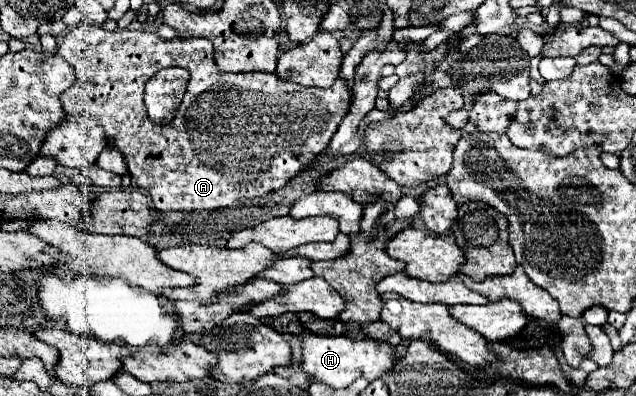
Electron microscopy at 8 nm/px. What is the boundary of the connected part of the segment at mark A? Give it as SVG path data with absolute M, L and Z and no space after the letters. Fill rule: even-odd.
M79 23L75 25L65 37L63 37L63 43L59 45L57 53L55 55L61 55L67 63L71 63L77 71L77 81L71 89L67 89L63 95L61 95L61 103L63 103L63 109L65 113L73 115L73 113L87 113L87 115L93 115L103 131L105 131L105 141L109 147L117 147L127 163L127 171L129 171L129 177L131 177L131 185L135 187L141 187L145 191L149 191L151 199L153 199L153 205L155 209L159 211L201 211L201 209L221 209L221 207L231 207L239 201L245 201L245 199L255 199L255 197L265 197L267 193L273 193L273 191L279 191L289 179L293 179L299 171L303 171L309 161L313 161L317 155L321 155L327 145L331 143L331 137L335 135L341 119L345 117L347 109L349 109L349 99L351 99L351 93L349 93L349 87L345 87L345 79L337 79L329 89L321 89L321 87L303 87L303 85L297 85L297 83L291 83L291 81L281 81L277 79L273 73L225 73L221 69L217 69L215 61L213 61L213 45L211 41L207 39L161 39L157 33L145 33L145 31L127 31L127 29L117 29L117 31L105 31L101 25L95 25L95 23ZM171 66L185 67L189 73L191 73L191 79L189 79L189 87L187 87L187 93L183 97L183 103L179 105L177 113L175 113L175 119L169 123L169 125L155 125L149 121L147 113L145 113L145 105L143 105L143 89L145 89L145 83L163 68ZM297 157L307 157L305 163L297 163Z

